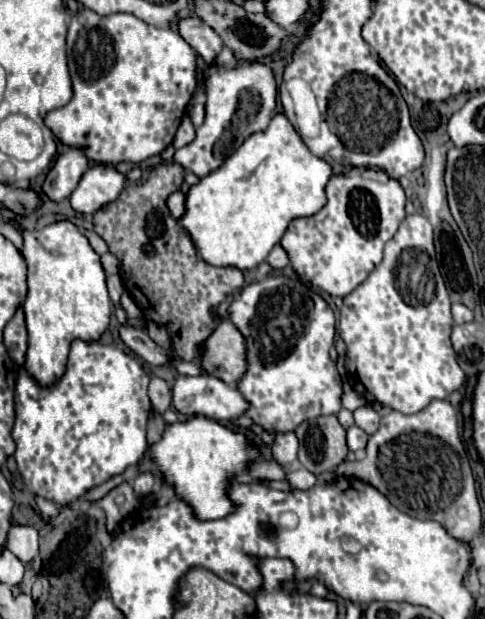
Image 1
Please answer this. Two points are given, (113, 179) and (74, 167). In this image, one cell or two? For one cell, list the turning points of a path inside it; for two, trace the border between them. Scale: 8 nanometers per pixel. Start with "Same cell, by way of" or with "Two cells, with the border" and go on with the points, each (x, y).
Two cells, with the border (69, 198), (72, 191), (78, 186), (82, 175), (91, 167), (92, 163)

